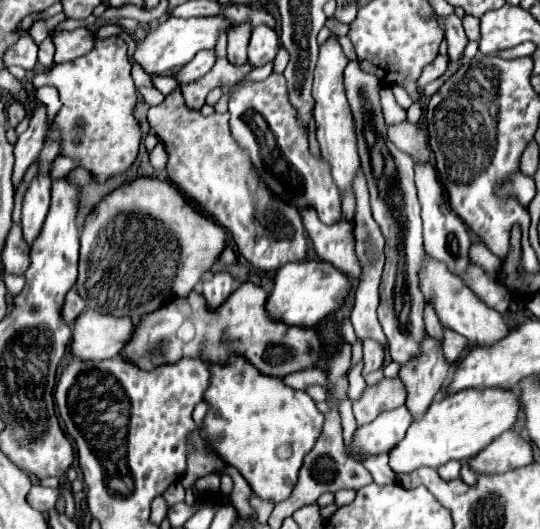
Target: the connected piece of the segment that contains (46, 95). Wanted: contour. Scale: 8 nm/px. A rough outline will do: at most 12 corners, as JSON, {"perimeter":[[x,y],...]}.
{"perimeter":[[42,86],[36,90],[48,108],[52,122],[56,110],[60,110],[60,100],[54,86]]}

